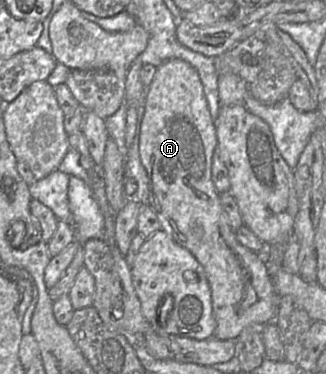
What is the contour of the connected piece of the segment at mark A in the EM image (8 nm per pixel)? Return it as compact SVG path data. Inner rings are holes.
M172 59L158 66L152 83L146 90L139 142L140 161L148 176L147 204L155 212L161 229L202 265L211 290L212 310L216 321L214 336L220 340L235 340L249 325L274 321L279 297L265 263L257 253L238 242L222 209L211 173L216 146L215 124L198 72L180 59Z

